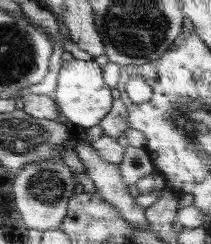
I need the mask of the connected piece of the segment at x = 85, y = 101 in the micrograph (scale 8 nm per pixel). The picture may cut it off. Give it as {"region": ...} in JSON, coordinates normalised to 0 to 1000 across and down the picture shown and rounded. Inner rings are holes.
{"region":[[[355,238],[294,258],[251,410],[280,434],[299,475],[355,516],[370,541],[469,512],[545,422],[526,361],[488,324],[488,283],[441,242],[374,246]]]}

